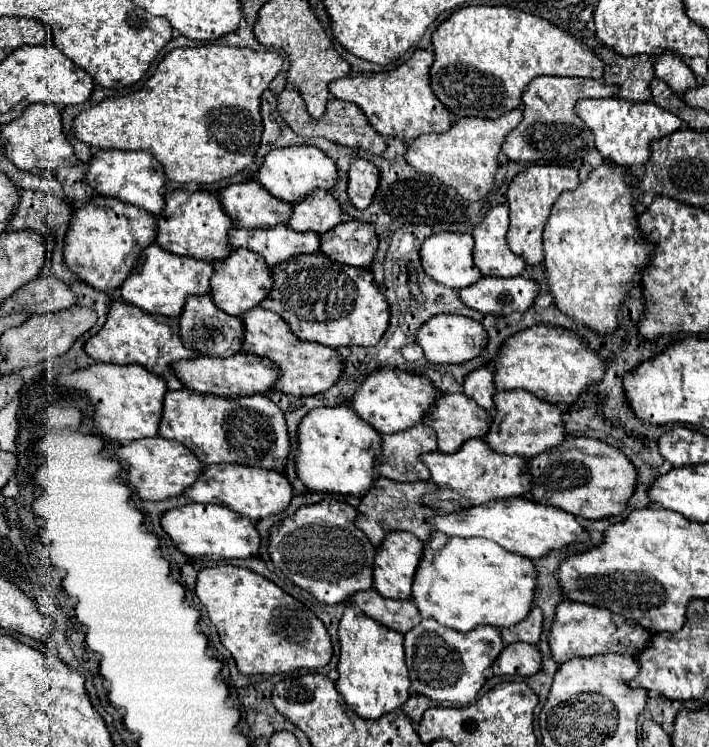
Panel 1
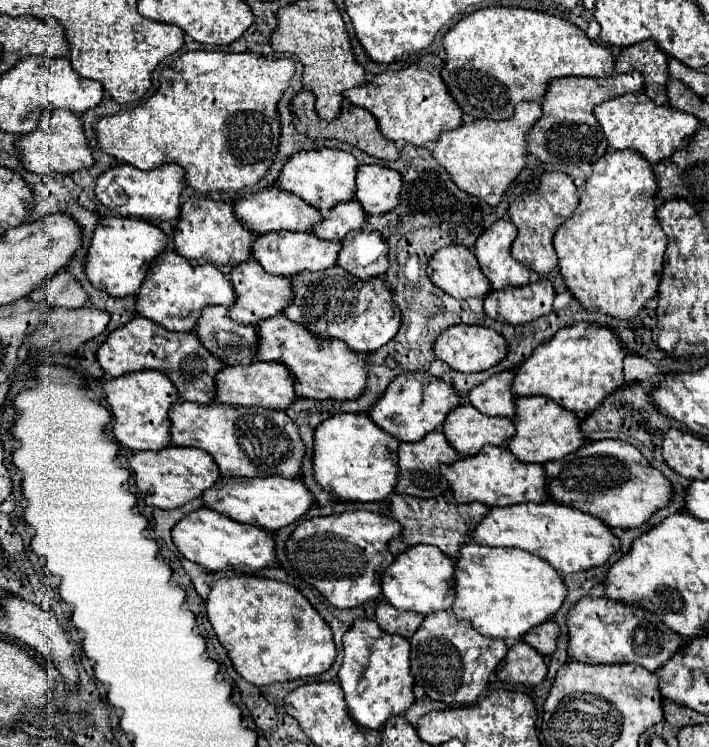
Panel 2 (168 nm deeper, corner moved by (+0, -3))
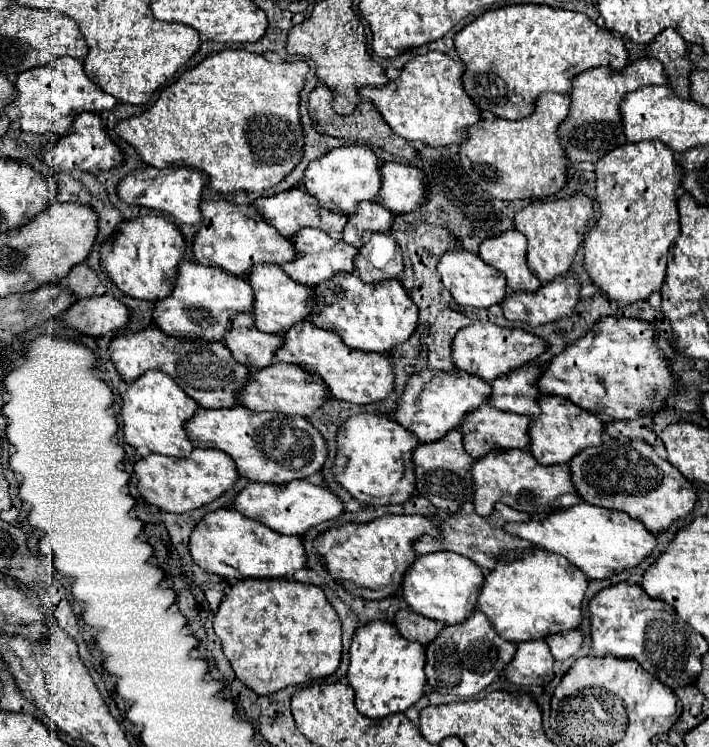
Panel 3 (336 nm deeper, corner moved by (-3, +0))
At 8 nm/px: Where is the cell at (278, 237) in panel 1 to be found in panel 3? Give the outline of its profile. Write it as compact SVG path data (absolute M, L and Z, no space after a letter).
M302 228L300 232L296 232L292 238L292 244L294 244L294 252L296 252L296 258L292 262L286 262L282 264L280 268L296 282L304 284L304 286L316 286L318 282L324 282L328 280L330 276L334 276L336 272L340 270L346 270L346 272L352 272L354 264L354 256L356 256L356 248L354 246L348 246L346 242L342 240L334 240L330 238L326 232L322 230L314 230L314 228Z

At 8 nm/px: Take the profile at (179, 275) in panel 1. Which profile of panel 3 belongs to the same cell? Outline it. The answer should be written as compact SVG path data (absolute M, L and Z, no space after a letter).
M182 262L170 296L154 302L154 324L174 338L204 338L222 340L230 318L238 312L250 312L254 304L252 288L244 276L232 276L216 266L202 266L198 262Z

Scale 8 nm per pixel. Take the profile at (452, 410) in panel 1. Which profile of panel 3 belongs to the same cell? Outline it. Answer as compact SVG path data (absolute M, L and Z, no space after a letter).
M482 404L464 416L460 432L464 436L464 448L472 458L480 458L490 450L508 450L508 448L528 448L528 416L520 416L514 412L504 412L492 408L490 404Z

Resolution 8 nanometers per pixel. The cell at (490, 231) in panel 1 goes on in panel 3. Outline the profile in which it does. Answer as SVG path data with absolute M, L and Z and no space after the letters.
M506 230L480 244L478 256L506 276L508 288L514 292L534 292L540 280L526 266L526 238L518 230Z

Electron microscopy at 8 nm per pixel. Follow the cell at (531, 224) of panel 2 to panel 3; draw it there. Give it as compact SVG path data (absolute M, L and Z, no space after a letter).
M572 194L560 200L534 200L516 214L514 228L528 240L526 264L542 284L568 272L592 218L594 208L590 198L584 194Z

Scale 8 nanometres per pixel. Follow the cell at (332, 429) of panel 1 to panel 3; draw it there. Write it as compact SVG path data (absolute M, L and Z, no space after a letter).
M358 414L342 422L336 434L336 460L334 460L334 478L362 504L384 506L384 504L402 504L414 496L414 470L410 452L418 446L418 438L394 422L388 414Z

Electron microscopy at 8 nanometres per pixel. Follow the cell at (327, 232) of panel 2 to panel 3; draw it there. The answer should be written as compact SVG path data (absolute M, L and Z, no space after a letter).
M358 202L354 214L348 216L348 222L342 230L342 240L346 240L350 246L358 248L362 246L364 232L388 232L390 224L394 220L394 214L386 208L382 208L378 202Z

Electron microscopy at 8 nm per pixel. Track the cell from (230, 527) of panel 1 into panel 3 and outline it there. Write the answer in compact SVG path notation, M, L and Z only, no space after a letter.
M220 508L206 514L190 536L192 560L206 572L226 580L242 578L292 578L294 570L306 564L304 546L298 536L286 536L238 514L232 508Z

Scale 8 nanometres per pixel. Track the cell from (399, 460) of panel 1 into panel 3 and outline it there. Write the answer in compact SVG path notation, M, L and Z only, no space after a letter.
M450 430L438 442L420 444L412 452L412 460L416 476L416 494L428 498L436 508L448 512L456 512L462 502L472 502L472 480L468 470L474 464L474 458L466 454L460 430Z

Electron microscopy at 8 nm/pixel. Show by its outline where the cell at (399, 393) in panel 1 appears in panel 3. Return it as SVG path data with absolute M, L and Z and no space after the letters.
M422 370L412 374L404 394L398 400L398 408L394 410L394 420L410 430L420 444L434 442L442 438L448 430L456 428L462 416L480 404L486 402L490 396L490 384L478 376L466 372L442 372L442 370Z

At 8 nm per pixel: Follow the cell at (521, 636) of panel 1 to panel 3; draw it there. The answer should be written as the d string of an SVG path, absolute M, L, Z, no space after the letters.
M566 630L566 632L550 634L544 640L550 646L550 652L558 662L570 658L582 646L582 634L578 630Z

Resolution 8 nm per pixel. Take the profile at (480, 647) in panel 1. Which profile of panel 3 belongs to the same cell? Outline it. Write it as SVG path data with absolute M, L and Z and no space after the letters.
M474 610L466 622L444 626L442 632L432 642L428 642L424 668L428 686L438 694L452 694L460 698L476 696L500 676L510 658L514 658L514 650L516 644L498 638L488 618L482 612Z

